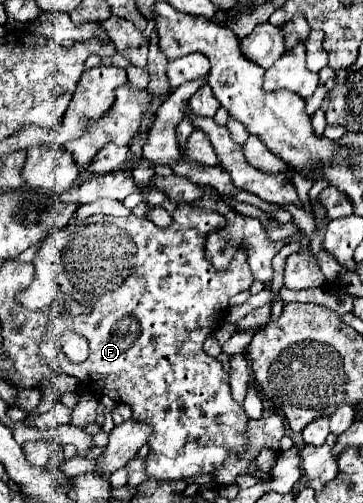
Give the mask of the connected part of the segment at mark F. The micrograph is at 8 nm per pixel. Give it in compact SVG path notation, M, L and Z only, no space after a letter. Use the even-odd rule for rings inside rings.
M177 206L177 210L173 212L173 222L167 228L159 228L153 226L151 220L147 218L137 218L137 216L127 216L127 218L115 218L115 216L105 216L105 214L97 214L97 216L89 216L85 220L73 220L69 226L53 232L47 236L47 240L43 240L41 248L37 250L35 258L33 258L33 266L35 266L35 276L33 282L29 284L29 288L21 290L17 294L17 302L27 308L27 310L45 310L49 312L49 322L47 322L47 330L43 336L43 342L39 346L39 352L43 352L43 362L47 366L59 364L61 370L69 376L75 376L83 386L93 388L97 394L105 394L109 398L113 398L117 404L129 404L133 408L133 420L141 418L149 424L153 424L153 434L149 438L149 456L145 458L147 462L147 474L155 476L159 480L185 480L189 476L199 476L199 474L211 474L215 470L215 466L221 466L221 462L225 460L225 454L229 454L229 450L245 450L245 422L249 420L243 406L237 404L231 396L231 388L229 388L229 374L223 370L221 362L217 358L211 358L203 352L203 342L207 336L211 336L215 332L215 328L219 328L221 324L221 314L227 312L229 306L229 298L249 290L251 282L253 282L253 274L249 270L247 264L247 254L243 250L237 250L233 256L233 262L229 264L229 268L225 270L217 270L211 262L207 262L205 258L205 240L209 236L209 232L219 230L225 226L225 216L217 214L213 210L207 208L199 208L199 206ZM63 296L73 296L75 302L79 302L81 306L89 308L89 316L83 320L67 320L67 310L63 308ZM67 328L77 330L77 334L81 334L83 338L87 338L89 342L89 356L85 362L75 364L75 362L67 362L67 354L63 352L61 344L59 344L59 334Z

